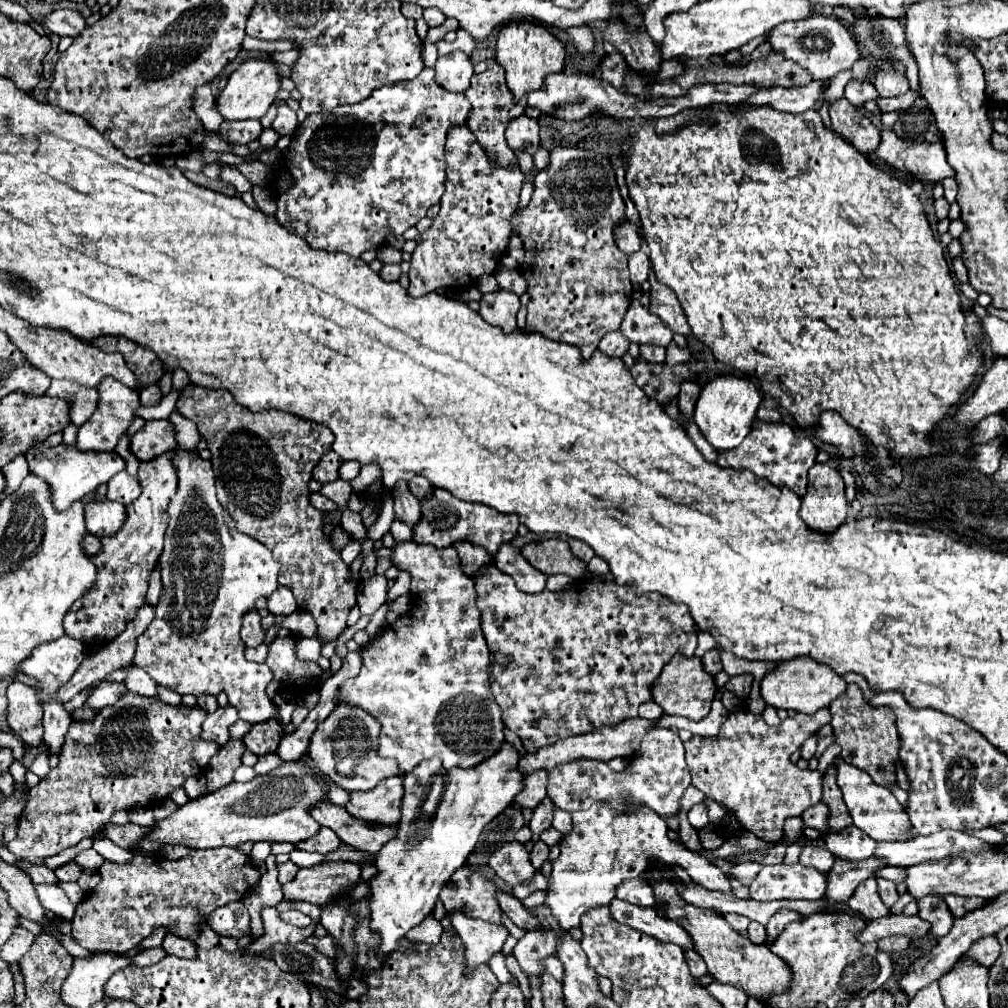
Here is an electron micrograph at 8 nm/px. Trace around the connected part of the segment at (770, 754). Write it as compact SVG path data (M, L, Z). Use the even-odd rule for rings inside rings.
M745 708L738 710L735 713L729 714L726 720L726 724L733 723L733 728L727 728L726 730L740 730L743 734L733 734L733 736L715 736L715 738L701 738L701 736L693 736L689 742L685 742L685 758L687 758L687 766L689 766L689 772L691 772L691 782L693 782L693 786L695 788L699 788L709 800L715 800L715 802L719 802L719 804L723 804L725 808L727 808L727 812L729 814L733 814L733 816L737 816L737 820L741 822L741 828L743 830L749 830L749 832L753 832L759 840L763 840L763 842L777 842L777 840L781 840L781 836L783 836L783 822L785 822L785 818L789 818L791 814L803 814L803 810L807 810L807 808L811 808L811 806L815 806L819 800L821 800L821 794L823 794L823 776L817 772L817 770L801 770L801 768L797 768L791 760L789 760L789 756L795 752L795 750L799 750L801 748L801 744L811 736L811 734L815 734L821 726L825 726L825 724L829 724L831 722L831 712L829 710L819 710L817 714L795 714L793 718L787 718L787 720L783 720L779 726L769 726L765 720L763 720L763 716L761 714L751 714L751 712ZM751 720L751 732L748 734L748 729L743 727L741 729L741 723L750 723Z

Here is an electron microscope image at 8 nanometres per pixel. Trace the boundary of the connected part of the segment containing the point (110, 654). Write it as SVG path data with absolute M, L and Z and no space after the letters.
M145 602L139 614L127 624L125 632L121 632L113 642L103 646L99 652L89 654L81 662L81 668L77 668L77 672L61 688L61 694L57 694L57 698L61 698L61 702L69 702L77 692L87 688L89 684L95 684L101 678L105 678L109 672L131 664L135 640L145 630L145 626L153 620L153 614L155 614L155 608L149 602Z

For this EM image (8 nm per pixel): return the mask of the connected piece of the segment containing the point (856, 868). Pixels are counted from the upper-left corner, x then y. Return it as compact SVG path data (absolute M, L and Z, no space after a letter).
M877 856L867 858L865 862L835 862L827 874L829 886L825 898L829 902L847 902L853 890L867 878L875 878L883 866L885 862Z

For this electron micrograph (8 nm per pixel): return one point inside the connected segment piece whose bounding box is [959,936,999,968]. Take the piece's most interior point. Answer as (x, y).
(984, 951)

